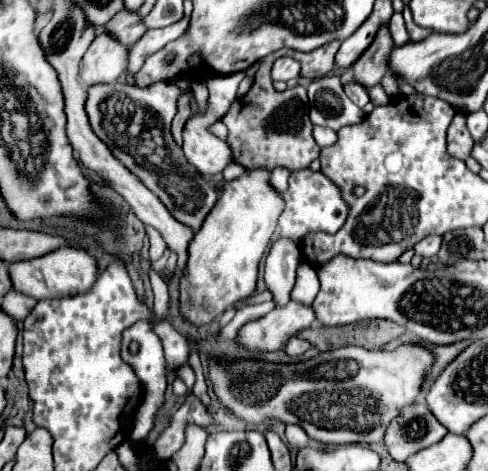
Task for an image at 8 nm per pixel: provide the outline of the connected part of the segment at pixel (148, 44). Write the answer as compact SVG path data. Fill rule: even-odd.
M183 18L183 20L175 22L173 26L159 28L159 30L147 30L145 36L131 48L127 70L129 72L139 72L147 56L151 56L157 50L161 50L167 42L173 42L173 40L181 38L181 34L185 34L187 28L189 28L189 20Z

